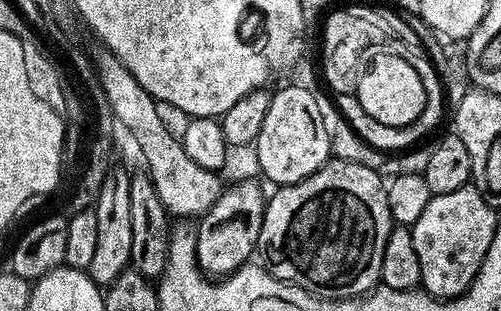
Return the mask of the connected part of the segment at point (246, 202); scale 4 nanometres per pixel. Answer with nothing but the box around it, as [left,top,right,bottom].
[193,180,265,278]

